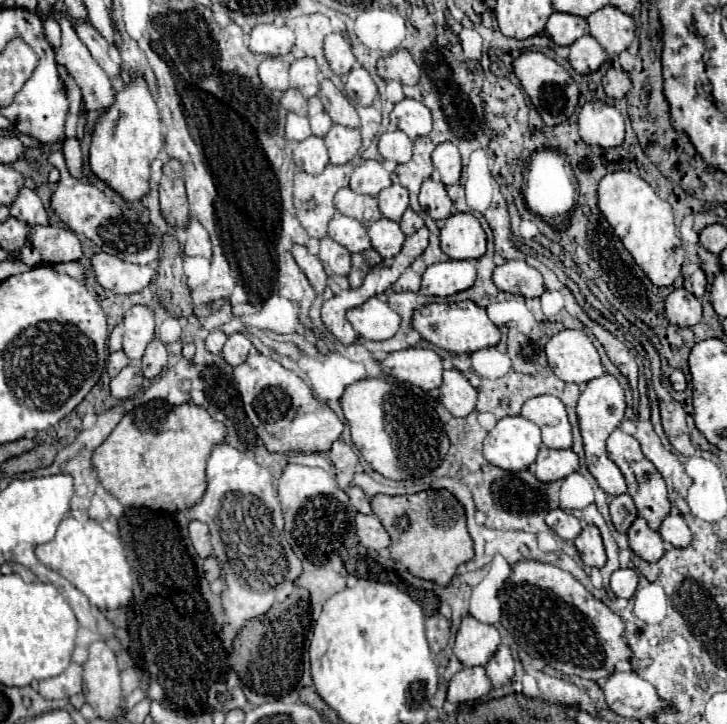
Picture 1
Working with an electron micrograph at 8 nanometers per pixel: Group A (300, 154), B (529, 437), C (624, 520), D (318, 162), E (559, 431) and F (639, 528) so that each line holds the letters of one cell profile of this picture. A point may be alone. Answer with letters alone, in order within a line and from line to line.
A D
B
C
E
F

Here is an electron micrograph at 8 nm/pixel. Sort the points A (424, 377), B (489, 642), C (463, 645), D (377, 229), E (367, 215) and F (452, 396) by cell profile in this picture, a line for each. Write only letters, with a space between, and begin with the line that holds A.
A
B C
D
E
F

